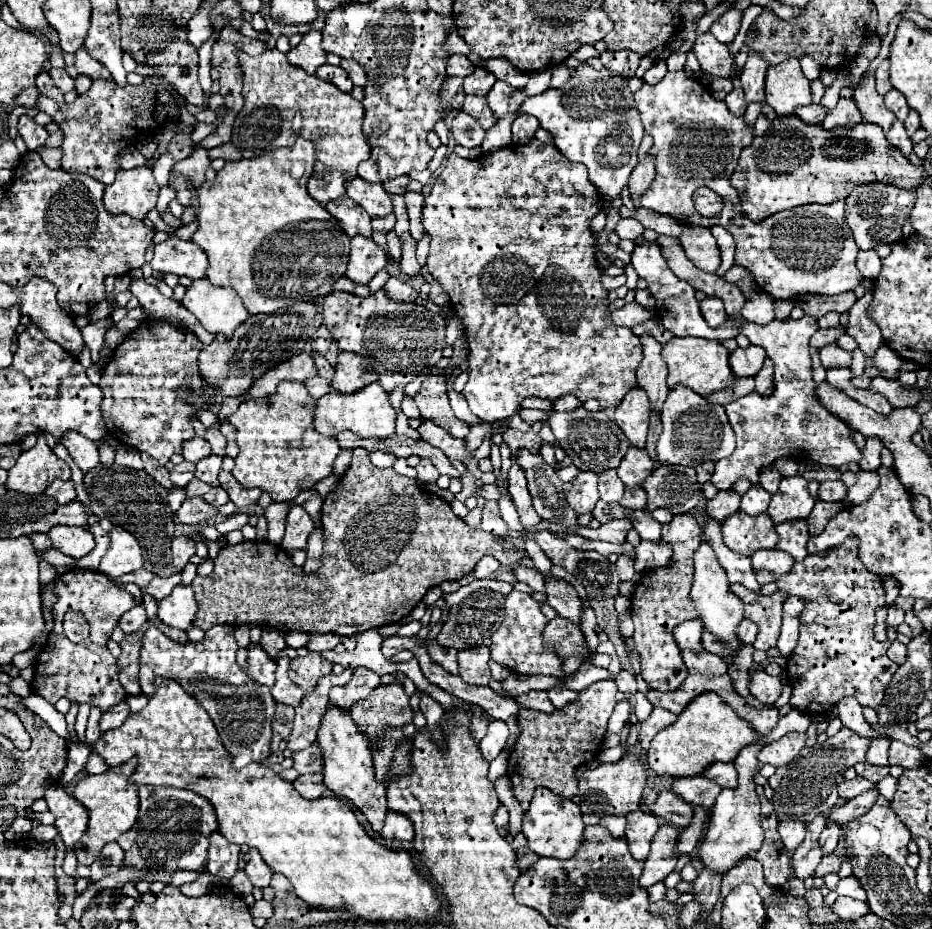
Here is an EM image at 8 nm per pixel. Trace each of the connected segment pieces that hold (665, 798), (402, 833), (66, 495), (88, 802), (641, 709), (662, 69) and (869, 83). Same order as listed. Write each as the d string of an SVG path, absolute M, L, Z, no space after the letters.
M661 791L657 801L651 805L651 813L675 827L687 827L693 819L693 807L673 791Z
M389 811L385 827L381 831L381 837L385 837L385 839L399 839L399 841L411 841L413 839L411 821L405 815L395 815L393 811Z
M55 481L51 487L47 487L45 491L49 497L57 499L61 505L63 503L71 503L75 501L75 489L73 489L73 481Z
M133 761L123 763L121 767L109 769L107 773L101 775L89 775L81 781L77 781L73 789L73 797L87 807L89 811L89 823L85 835L75 843L73 851L77 855L77 861L81 865L91 865L95 857L99 857L99 851L111 843L117 841L117 837L123 831L129 831L137 819L137 809L139 809L139 797L137 797L137 785L129 783L129 775L133 773Z
M637 693L635 695L635 717L637 717L637 721L639 723L645 721L651 711L653 711L653 705L649 703L649 699L643 693Z
M659 61L659 63L655 63L655 65L643 75L643 81L649 83L649 85L655 85L655 83L659 83L659 81L665 77L665 73L667 73L667 65L665 65L665 61Z
M863 73L863 79L855 89L853 99L865 123L875 123L883 131L889 131L891 123L895 121L895 115L885 107L883 97L875 91L875 73Z

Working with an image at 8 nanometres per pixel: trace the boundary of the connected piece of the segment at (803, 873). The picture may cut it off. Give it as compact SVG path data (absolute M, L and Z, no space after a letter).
M817 815L811 823L807 823L807 835L791 855L791 869L795 877L799 879L813 877L819 861L823 859L823 853L819 849L819 835L825 829L825 823L827 823L825 815Z

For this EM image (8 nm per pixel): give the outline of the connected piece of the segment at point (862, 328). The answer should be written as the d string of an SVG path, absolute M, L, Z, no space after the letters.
M867 291L861 299L857 299L857 303L849 309L847 335L851 335L857 341L857 347L863 351L867 359L865 373L871 377L879 377L881 371L873 365L873 355L881 347L883 337L879 335L879 327L875 327L875 323L871 323L871 319L867 317L869 303L871 303L871 291Z

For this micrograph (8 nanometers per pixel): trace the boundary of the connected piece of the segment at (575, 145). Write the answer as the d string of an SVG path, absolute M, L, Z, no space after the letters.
M581 63L573 69L571 79L561 89L547 89L535 97L523 101L515 113L507 113L497 121L495 127L486 131L479 147L481 153L492 153L512 144L511 123L519 115L535 115L545 131L551 133L557 149L571 161L583 163L589 171L591 183L599 193L613 201L621 195L621 189L627 185L627 179L637 165L637 149L643 137L643 125L635 107L633 93L627 87L627 75L613 73L609 69L593 69L587 63Z

